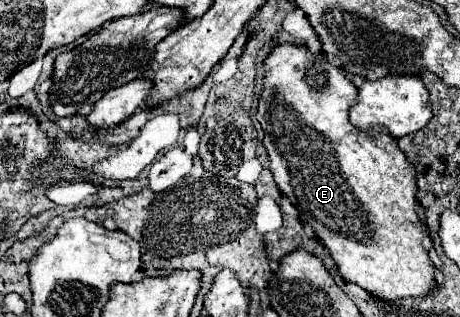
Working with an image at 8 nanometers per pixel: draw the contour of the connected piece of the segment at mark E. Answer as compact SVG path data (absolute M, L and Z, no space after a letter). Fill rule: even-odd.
M279 45L271 51L271 55L265 59L265 89L261 93L261 99L259 99L259 107L257 107L257 119L265 131L265 137L263 137L263 145L265 145L265 151L269 155L269 161L271 161L271 171L273 171L273 177L275 177L275 183L277 187L281 189L283 195L287 195L293 203L293 207L297 207L299 211L299 219L303 223L307 223L317 239L327 247L327 251L331 253L333 261L337 263L341 275L359 285L361 289L369 291L371 295L375 297L381 297L383 301L399 301L399 299L405 299L405 297L425 297L425 295L433 295L435 289L437 289L437 281L435 281L435 267L431 263L431 257L429 257L429 251L423 247L423 239L427 239L427 231L425 231L425 225L423 225L423 219L419 217L417 213L417 207L419 207L419 201L417 201L417 183L415 183L415 165L405 157L405 153L397 147L397 139L391 139L391 135L383 135L383 131L379 131L379 135L363 135L363 131L355 129L351 123L349 123L349 109L355 105L357 101L357 89L355 85L343 75L343 71L335 65L331 65L327 61L325 55L313 55L307 47L303 45Z

